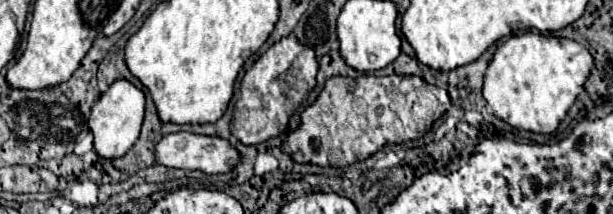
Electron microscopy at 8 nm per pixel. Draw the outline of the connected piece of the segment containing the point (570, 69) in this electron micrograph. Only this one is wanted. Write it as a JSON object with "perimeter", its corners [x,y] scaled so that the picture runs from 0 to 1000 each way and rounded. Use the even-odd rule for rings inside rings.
{"perimeter":[[[871,150],[832,168],[796,299],[786,439],[803,533],[825,579],[881,626],[904,617],[949,430],[966,308],[962,243],[936,187]]]}

